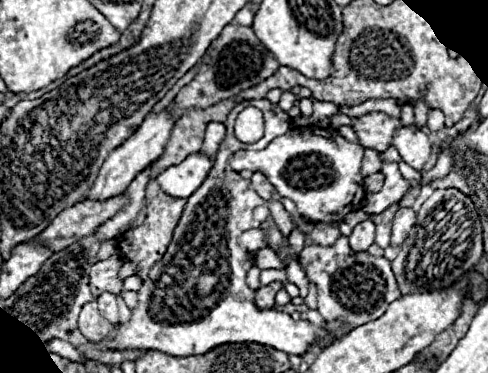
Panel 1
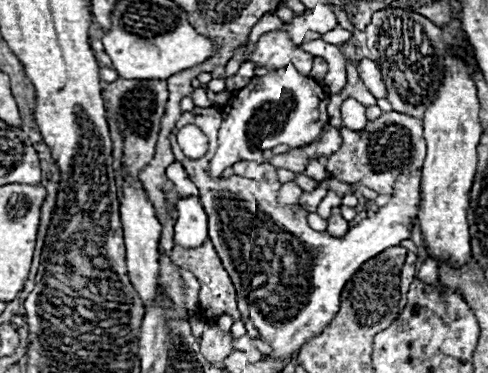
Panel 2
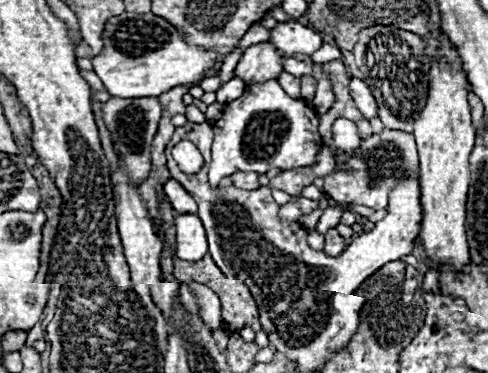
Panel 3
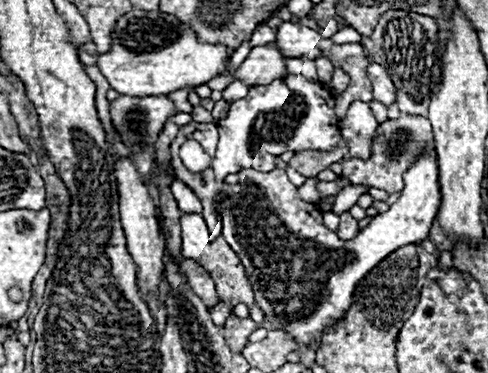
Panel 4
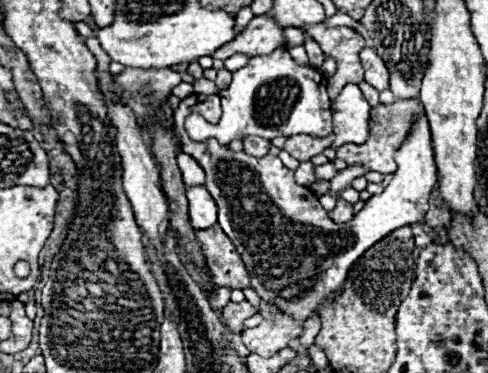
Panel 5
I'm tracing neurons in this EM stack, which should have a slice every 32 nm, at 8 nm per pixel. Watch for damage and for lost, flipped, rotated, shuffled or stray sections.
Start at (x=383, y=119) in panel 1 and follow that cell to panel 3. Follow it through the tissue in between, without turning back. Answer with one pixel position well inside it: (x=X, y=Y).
(x=262, y=62)

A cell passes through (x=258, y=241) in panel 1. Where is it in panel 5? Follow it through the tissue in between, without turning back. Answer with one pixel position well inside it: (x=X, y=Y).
(x=305, y=177)

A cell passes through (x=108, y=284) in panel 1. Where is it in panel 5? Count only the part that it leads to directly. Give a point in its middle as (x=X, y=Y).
(x=234, y=315)

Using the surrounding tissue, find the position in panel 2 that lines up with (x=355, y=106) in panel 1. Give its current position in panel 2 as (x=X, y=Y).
(x=246, y=48)

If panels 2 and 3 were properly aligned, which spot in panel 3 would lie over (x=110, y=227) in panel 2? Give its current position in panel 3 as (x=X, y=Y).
(x=110, y=247)

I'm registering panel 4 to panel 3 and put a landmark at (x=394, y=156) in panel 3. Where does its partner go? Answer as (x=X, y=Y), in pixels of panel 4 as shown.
(x=409, y=139)

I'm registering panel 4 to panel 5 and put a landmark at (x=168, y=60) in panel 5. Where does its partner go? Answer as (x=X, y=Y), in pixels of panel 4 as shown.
(x=167, y=89)

